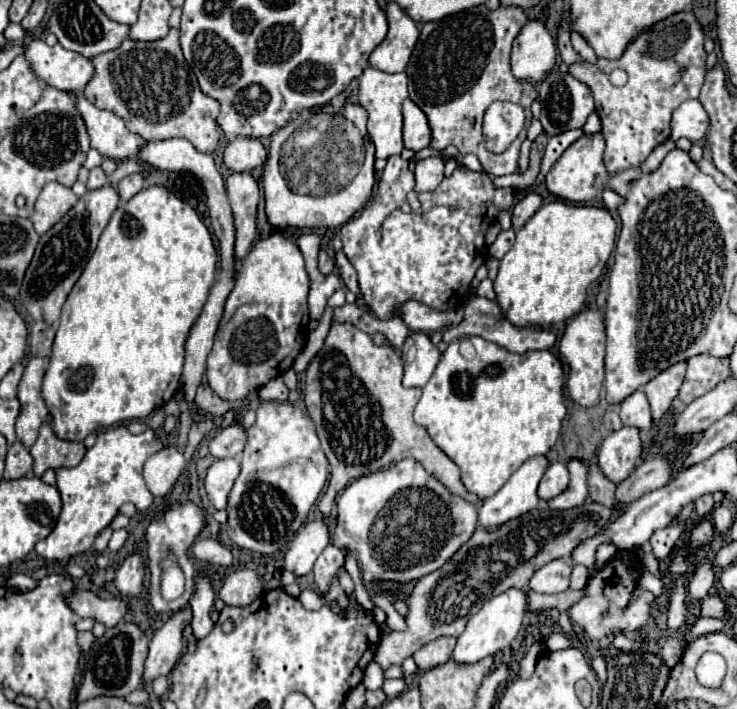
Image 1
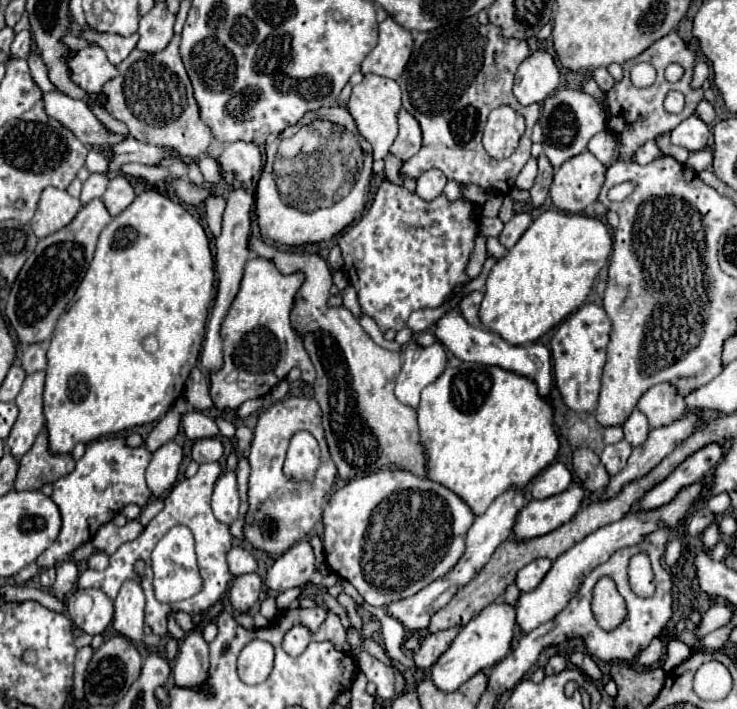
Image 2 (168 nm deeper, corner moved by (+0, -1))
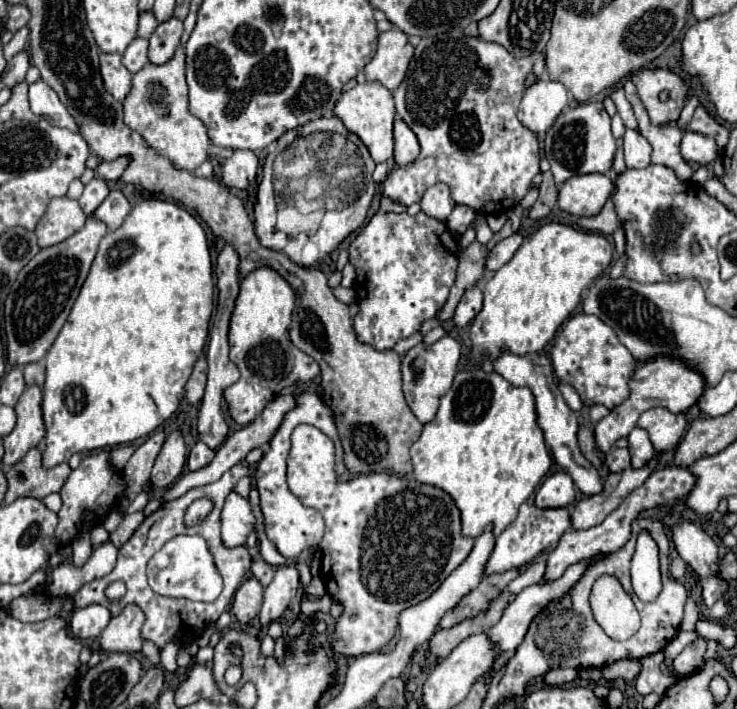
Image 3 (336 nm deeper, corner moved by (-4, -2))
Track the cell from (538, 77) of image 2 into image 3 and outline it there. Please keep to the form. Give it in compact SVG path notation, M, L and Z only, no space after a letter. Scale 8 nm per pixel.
M548 77L536 79L524 91L518 119L534 133L544 133L568 103L568 89L562 83Z

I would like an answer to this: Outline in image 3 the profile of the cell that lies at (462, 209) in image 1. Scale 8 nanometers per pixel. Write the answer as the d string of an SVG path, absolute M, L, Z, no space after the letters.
M406 211L374 213L370 223L348 247L350 263L356 269L354 291L360 305L360 313L354 317L354 329L358 333L358 339L372 345L378 351L386 351L392 349L396 341L418 333L420 323L432 319L438 313L438 309L446 303L450 287L456 281L456 267L462 251L464 249L460 247L460 241L448 229L448 225L444 221L428 217L422 211L418 215L408 215Z

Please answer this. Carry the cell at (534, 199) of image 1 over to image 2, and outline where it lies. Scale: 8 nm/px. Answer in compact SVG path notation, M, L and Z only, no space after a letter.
M526 212L524 214L516 214L510 222L506 222L504 230L500 232L500 236L498 236L500 244L510 250L520 240L520 236L526 232L526 228L530 226L530 222L532 222L530 214L526 214Z

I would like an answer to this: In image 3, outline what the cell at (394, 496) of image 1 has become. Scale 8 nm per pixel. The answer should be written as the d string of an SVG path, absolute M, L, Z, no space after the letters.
M298 425L292 433L292 449L288 457L288 487L306 507L318 509L324 517L326 531L320 541L320 577L328 595L344 605L344 613L338 617L332 647L334 653L352 657L380 651L394 637L398 613L430 597L442 585L442 581L468 557L474 539L462 535L460 509L444 489L392 473L370 473L352 477L348 481L338 481L332 467L334 443L312 425Z

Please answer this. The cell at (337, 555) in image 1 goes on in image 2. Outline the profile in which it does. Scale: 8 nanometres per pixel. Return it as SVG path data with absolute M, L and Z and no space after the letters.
M328 612L328 618L320 626L320 630L314 634L316 642L332 642L336 650L350 652L350 644L346 640L346 632L340 624L340 618L334 612Z

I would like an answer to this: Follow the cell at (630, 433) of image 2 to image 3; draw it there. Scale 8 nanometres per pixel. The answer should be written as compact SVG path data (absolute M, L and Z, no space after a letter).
M634 427L634 431L628 435L628 449L630 449L630 455L632 455L634 467L642 467L656 453L646 429L642 429L642 427Z

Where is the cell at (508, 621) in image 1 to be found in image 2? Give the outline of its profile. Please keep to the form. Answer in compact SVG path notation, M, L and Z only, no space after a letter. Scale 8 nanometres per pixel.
M494 602L488 608L484 608L474 620L470 620L460 634L454 638L450 648L438 658L438 662L432 666L430 680L440 692L456 692L466 680L470 680L476 672L492 668L510 652L510 642L514 636L514 606L504 602Z

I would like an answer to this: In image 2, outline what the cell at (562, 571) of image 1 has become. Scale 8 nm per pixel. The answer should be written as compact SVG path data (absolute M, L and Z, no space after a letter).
M538 558L538 560L530 562L526 568L522 568L522 570L518 572L518 576L516 576L516 586L518 586L522 592L534 590L534 588L540 584L540 580L546 576L546 572L550 570L550 566L552 566L552 562L546 560L546 558Z

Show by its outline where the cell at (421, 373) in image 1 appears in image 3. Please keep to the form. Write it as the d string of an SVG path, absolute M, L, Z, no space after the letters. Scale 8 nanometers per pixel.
M450 335L442 337L434 345L420 343L406 353L402 361L402 373L406 375L404 377L404 397L412 413L420 419L420 423L428 423L434 419L434 413L438 409L438 397L442 397L446 389L450 389L452 379L456 375L458 361L460 361L460 345Z

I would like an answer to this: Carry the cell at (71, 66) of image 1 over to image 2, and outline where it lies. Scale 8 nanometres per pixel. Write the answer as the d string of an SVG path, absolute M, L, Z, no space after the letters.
M98 46L78 50L76 56L68 60L68 64L72 70L72 80L88 94L100 94L102 86L118 76L116 66L108 62L106 52Z

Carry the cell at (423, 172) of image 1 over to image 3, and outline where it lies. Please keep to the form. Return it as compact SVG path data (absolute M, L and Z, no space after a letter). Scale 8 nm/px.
M436 183L436 185L428 187L420 201L420 207L426 215L430 215L438 221L446 221L450 215L450 209L454 207L450 187L446 183Z

